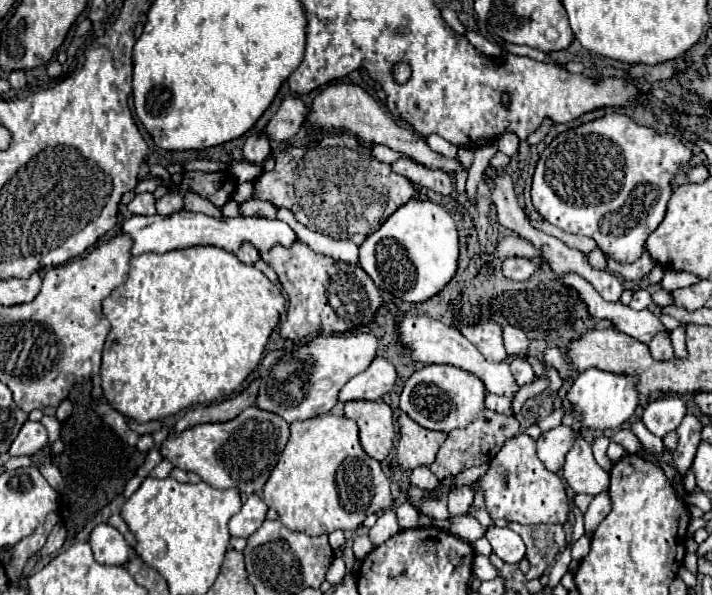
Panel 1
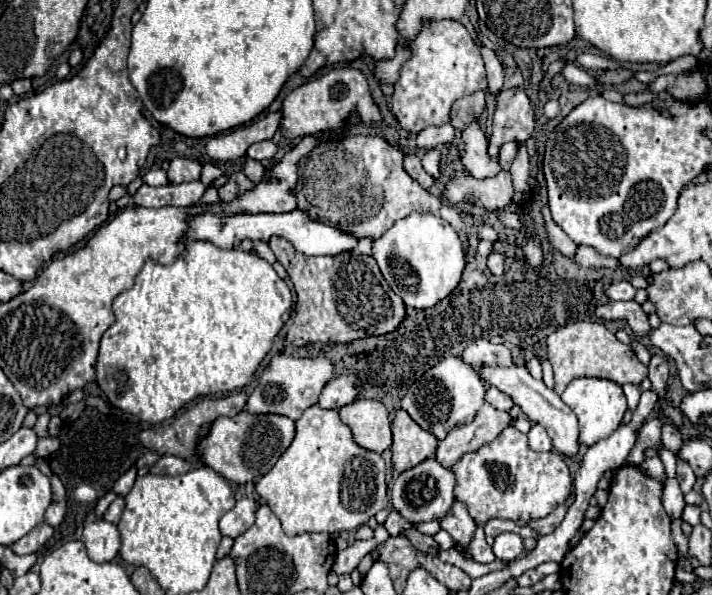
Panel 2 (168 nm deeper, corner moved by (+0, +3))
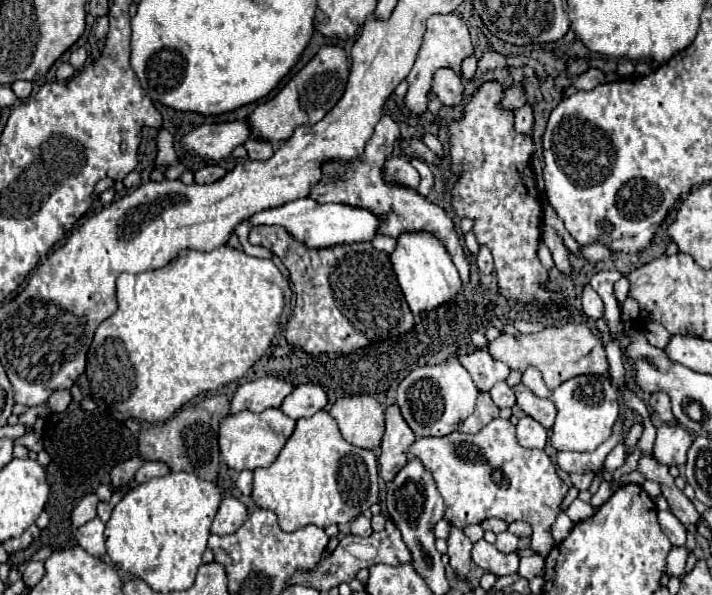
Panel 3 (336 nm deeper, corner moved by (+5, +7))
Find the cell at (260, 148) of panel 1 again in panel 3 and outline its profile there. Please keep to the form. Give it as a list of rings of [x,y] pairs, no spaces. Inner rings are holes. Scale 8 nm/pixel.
[[[249,137],[245,141],[245,149],[249,153],[249,159],[261,159],[261,161],[265,161],[265,159],[269,159],[273,155],[271,143],[265,141],[265,139],[259,139],[259,137]]]

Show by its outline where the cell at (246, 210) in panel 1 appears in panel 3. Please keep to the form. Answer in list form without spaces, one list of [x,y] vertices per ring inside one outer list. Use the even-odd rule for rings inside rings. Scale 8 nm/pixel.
[[[207,165],[207,167],[199,169],[199,171],[195,171],[193,175],[195,175],[195,181],[197,181],[199,185],[209,185],[209,183],[215,183],[215,181],[219,181],[221,177],[225,177],[227,171],[229,171],[229,169],[225,169],[225,167],[221,167],[221,165]]]

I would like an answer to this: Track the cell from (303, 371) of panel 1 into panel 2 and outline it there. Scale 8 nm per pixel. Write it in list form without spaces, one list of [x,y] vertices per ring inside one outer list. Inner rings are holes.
[[[276,355],[276,357],[272,357],[268,369],[260,375],[258,387],[248,397],[244,409],[252,415],[278,413],[278,415],[286,415],[296,421],[304,413],[304,409],[312,407],[318,401],[320,391],[332,377],[334,377],[334,367],[324,357],[296,359],[296,357],[288,357],[288,355]]]

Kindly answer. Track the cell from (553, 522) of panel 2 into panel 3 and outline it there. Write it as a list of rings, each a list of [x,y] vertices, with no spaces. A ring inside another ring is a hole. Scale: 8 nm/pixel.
[[[571,473],[571,483],[573,483],[575,489],[579,489],[579,491],[587,491],[589,485],[591,485],[591,479],[593,479],[593,477],[595,477],[593,473],[589,473],[589,475],[577,475],[577,473]]]

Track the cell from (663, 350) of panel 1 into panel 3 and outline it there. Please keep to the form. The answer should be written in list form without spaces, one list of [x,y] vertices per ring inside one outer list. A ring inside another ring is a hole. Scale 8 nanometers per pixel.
[[[651,393],[649,405],[651,405],[651,409],[661,417],[661,421],[669,423],[669,421],[673,419],[671,401],[669,401],[669,395],[667,395],[667,393]]]

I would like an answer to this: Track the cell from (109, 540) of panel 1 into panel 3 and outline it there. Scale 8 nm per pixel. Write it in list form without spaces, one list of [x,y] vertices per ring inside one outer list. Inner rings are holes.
[[[99,517],[93,521],[85,523],[83,527],[77,529],[77,543],[93,557],[103,557],[105,555],[105,539],[103,539],[103,529],[105,525],[101,523]]]

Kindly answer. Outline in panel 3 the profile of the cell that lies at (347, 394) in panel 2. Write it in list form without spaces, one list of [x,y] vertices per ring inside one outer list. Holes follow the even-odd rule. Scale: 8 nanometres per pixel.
[[[307,383],[297,385],[297,389],[285,399],[285,405],[281,405],[281,411],[291,419],[301,419],[315,415],[325,405],[327,405],[327,393],[323,391],[323,387]]]

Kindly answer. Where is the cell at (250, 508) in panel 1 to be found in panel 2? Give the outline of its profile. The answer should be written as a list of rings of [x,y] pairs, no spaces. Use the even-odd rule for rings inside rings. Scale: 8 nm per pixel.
[[[244,497],[240,501],[236,501],[236,505],[222,515],[220,519],[220,533],[226,537],[238,537],[242,535],[252,523],[254,523],[254,513],[256,513],[258,505],[252,497]]]

